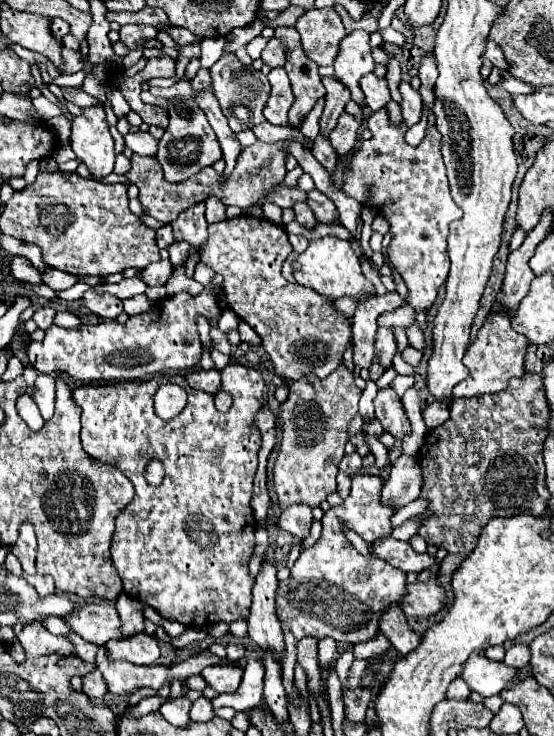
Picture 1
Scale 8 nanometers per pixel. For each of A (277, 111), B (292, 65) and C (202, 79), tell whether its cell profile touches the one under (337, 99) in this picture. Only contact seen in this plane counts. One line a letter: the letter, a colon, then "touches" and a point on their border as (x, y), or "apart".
A: apart
B: touches (323, 86)
C: apart

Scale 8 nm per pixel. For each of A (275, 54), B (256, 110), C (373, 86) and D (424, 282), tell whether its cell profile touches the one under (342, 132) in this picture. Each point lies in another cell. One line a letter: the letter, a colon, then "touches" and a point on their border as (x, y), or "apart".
A: apart
B: apart
C: apart
D: touches (354, 148)

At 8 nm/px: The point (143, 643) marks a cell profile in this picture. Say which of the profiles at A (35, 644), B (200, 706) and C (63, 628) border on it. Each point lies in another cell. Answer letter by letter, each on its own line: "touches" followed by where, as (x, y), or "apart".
A: apart
B: apart
C: apart

